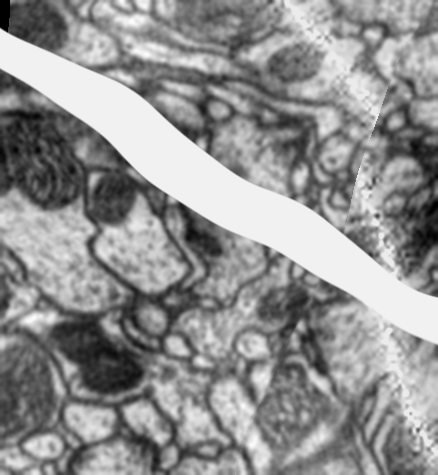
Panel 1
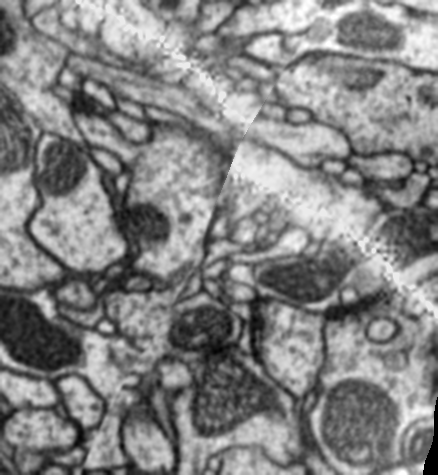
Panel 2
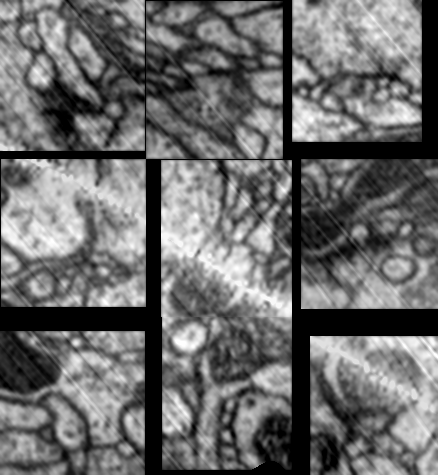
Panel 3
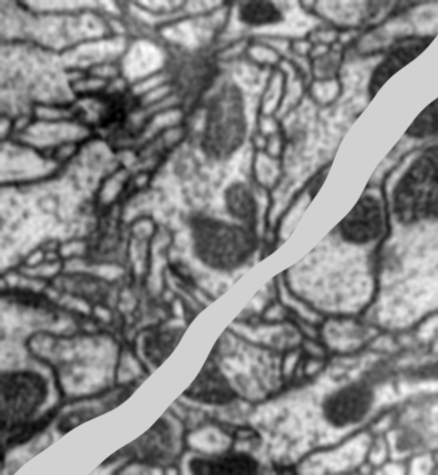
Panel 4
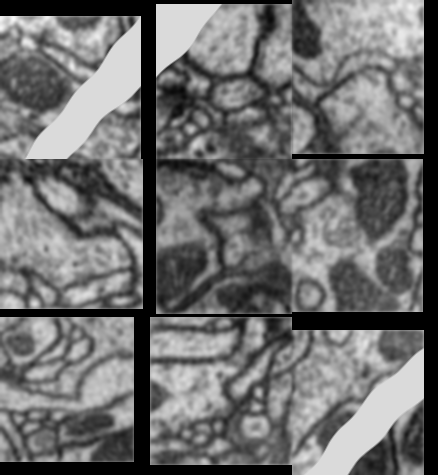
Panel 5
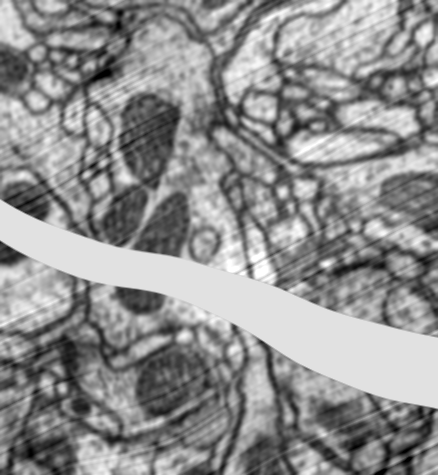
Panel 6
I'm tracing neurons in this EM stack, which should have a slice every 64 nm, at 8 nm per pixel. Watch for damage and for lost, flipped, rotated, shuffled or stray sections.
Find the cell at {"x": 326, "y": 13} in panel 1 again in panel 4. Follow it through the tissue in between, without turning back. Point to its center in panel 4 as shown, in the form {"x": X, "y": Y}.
{"x": 107, "y": 51}

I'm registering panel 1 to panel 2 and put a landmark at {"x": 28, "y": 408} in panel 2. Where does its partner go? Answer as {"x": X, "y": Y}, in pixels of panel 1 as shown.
{"x": 101, "y": 441}

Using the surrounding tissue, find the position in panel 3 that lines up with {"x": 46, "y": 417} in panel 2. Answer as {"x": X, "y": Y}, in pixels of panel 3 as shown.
{"x": 28, "y": 437}

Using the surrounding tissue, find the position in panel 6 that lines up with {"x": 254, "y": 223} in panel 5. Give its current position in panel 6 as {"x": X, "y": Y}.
{"x": 267, "y": 378}

